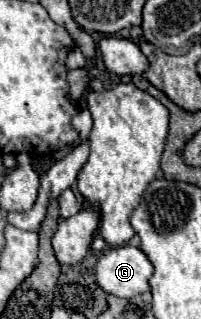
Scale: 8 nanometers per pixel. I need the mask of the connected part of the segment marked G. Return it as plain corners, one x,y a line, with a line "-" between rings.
134,245
110,247
96,265
96,283
110,295
134,297
150,291
148,279
154,267
150,259

